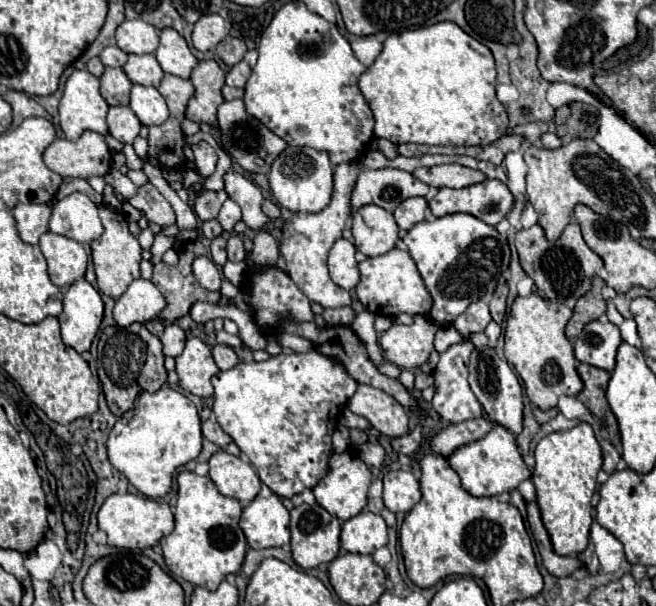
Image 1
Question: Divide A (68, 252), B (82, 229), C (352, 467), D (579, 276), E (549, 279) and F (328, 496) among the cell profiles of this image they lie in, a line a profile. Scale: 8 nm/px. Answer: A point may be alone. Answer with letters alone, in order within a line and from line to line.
A
B
C F
D E

